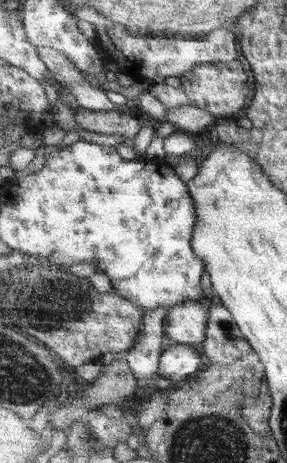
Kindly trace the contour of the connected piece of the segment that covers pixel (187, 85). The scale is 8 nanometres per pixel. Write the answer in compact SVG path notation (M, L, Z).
M239 60L231 62L210 63L201 68L189 70L185 76L180 77L178 87L169 84L150 84L149 90L165 104L167 109L177 109L185 105L203 108L211 112L218 120L235 120L244 116L247 108L247 94L251 90L249 86L251 72L245 70L245 66Z

